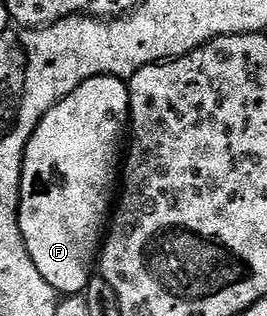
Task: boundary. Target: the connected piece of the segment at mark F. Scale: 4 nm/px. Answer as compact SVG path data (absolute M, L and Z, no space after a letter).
M95 77L83 81L73 93L66 95L66 99L44 114L42 123L38 123L34 135L28 141L20 180L22 239L26 239L26 251L30 251L34 267L38 267L42 279L46 279L46 283L50 283L57 294L83 294L97 268L106 236L106 222L114 205L112 188L118 185L122 142L129 121L127 84L119 77Z

